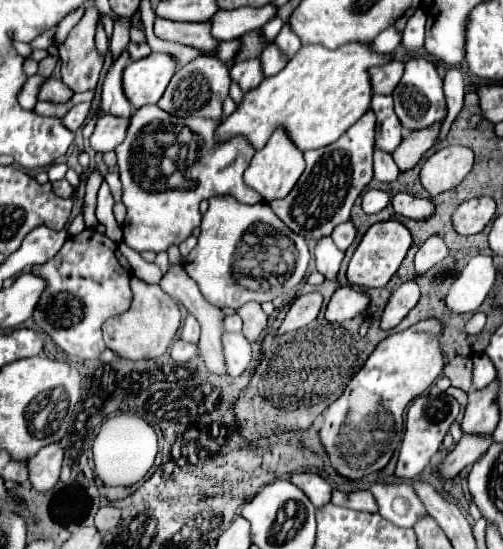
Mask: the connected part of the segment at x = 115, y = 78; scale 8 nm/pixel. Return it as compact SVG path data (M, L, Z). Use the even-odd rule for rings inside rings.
M125 48L111 64L105 80L103 80L103 100L101 100L101 108L105 110L105 114L113 114L113 116L121 116L121 118L129 118L133 108L131 102L127 100L127 96L123 96L123 68L131 62L129 50Z

